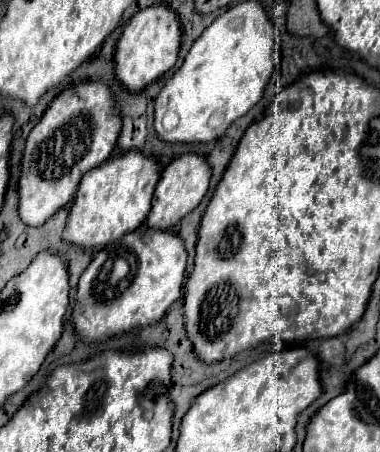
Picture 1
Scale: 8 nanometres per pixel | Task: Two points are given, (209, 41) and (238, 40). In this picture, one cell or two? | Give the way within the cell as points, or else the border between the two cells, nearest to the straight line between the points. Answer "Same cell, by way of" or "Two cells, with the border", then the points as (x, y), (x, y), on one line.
Same cell, by way of (225, 42)

